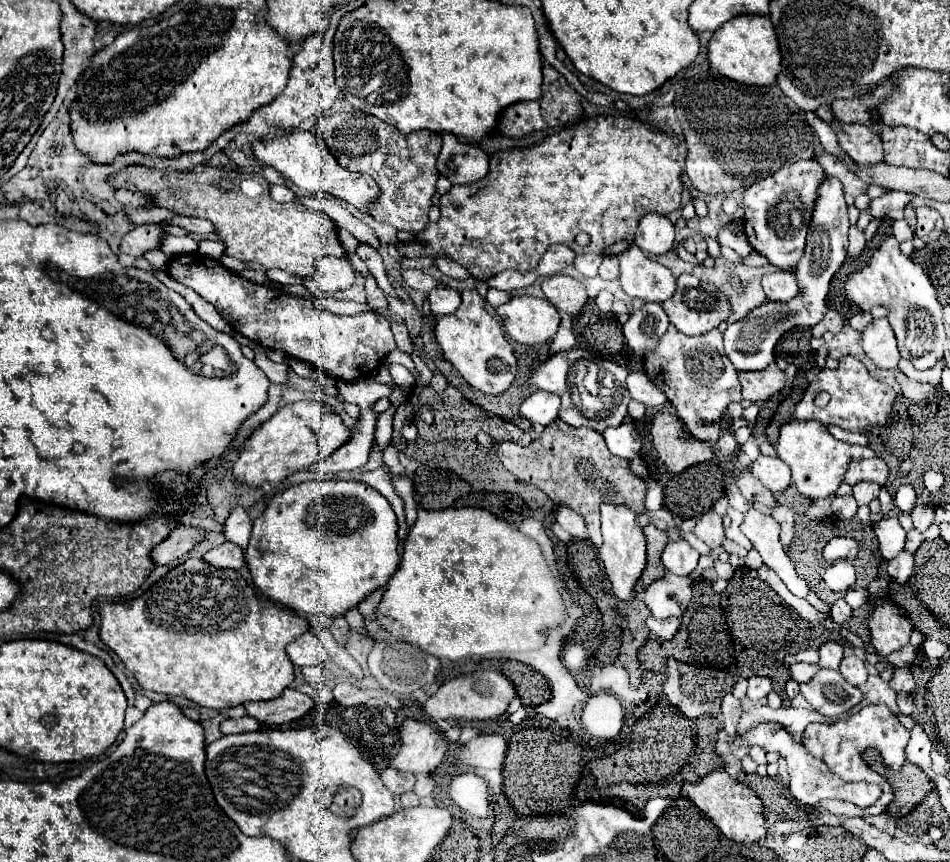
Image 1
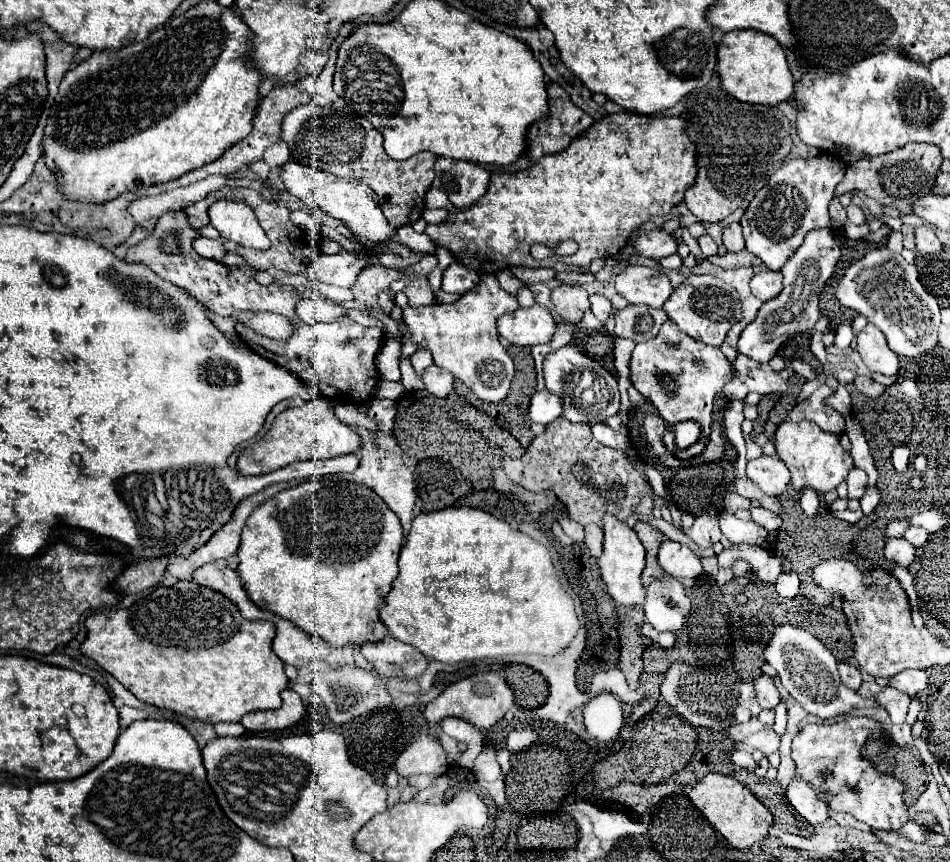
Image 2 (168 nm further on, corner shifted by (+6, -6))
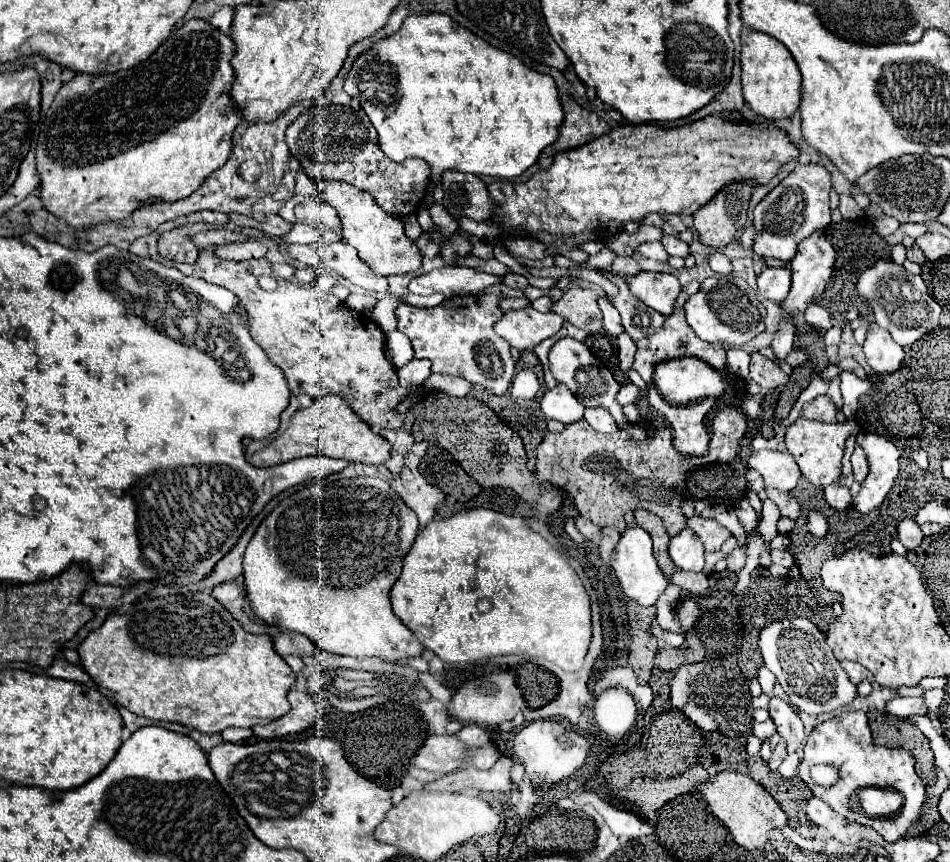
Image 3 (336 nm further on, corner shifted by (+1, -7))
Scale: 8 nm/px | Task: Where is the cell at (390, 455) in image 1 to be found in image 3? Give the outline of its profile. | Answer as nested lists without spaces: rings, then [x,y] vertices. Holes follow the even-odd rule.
[[[483,507],[461,511],[461,513],[455,513],[453,517],[447,517],[447,519],[433,519],[419,531],[413,547],[403,557],[403,571],[401,571],[399,579],[391,587],[391,607],[393,607],[393,613],[401,619],[401,623],[409,631],[413,631],[413,635],[445,663],[467,663],[469,661],[486,661],[492,657],[507,657],[507,655],[529,655],[529,657],[547,659],[547,661],[563,667],[565,671],[579,671],[583,667],[583,659],[587,655],[587,647],[591,641],[589,595],[585,593],[585,587],[579,581],[579,577],[575,575],[575,571],[559,555],[559,551],[553,549],[541,535],[527,529],[521,517],[505,515],[505,513],[483,509]],[[481,599],[487,599],[491,603],[489,611],[479,609]]]

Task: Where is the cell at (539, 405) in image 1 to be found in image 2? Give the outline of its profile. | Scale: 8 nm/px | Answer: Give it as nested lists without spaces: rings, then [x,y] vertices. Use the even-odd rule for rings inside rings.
[[[542,390],[542,392],[536,392],[532,396],[528,416],[530,416],[532,422],[550,424],[550,422],[554,422],[562,414],[562,410],[564,410],[562,408],[562,398],[558,394]]]

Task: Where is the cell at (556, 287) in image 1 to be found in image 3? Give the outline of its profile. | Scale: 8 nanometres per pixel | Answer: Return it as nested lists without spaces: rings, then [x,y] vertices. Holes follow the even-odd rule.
[[[571,287],[551,307],[551,311],[561,315],[571,325],[575,325],[575,321],[601,319],[601,311],[597,307],[597,297],[599,297],[597,291],[593,291],[589,287]]]

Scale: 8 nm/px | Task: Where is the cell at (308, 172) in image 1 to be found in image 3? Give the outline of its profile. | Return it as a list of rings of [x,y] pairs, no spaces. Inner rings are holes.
[[[321,181],[317,189],[323,193],[325,201],[337,209],[337,215],[343,225],[343,243],[357,249],[359,259],[371,267],[379,275],[403,275],[413,273],[421,267],[421,253],[413,245],[413,241],[405,235],[405,227],[401,219],[393,219],[385,215],[381,207],[375,203],[373,195],[363,189],[353,187],[351,183],[337,183],[337,181]]]

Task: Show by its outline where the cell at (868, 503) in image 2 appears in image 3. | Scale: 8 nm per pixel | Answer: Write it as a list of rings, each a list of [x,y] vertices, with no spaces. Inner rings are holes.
[[[859,433],[855,441],[863,447],[870,471],[853,503],[857,511],[871,513],[883,503],[889,489],[893,487],[895,477],[899,475],[901,451],[885,437],[873,433]]]

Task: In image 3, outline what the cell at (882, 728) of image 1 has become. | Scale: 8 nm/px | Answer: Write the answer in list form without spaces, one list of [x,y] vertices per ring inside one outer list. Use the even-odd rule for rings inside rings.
[[[849,711],[849,713],[841,713],[835,719],[829,719],[821,725],[817,725],[811,735],[807,737],[807,743],[803,747],[803,761],[799,765],[799,777],[801,781],[807,783],[807,787],[813,791],[815,797],[819,797],[821,801],[825,801],[833,811],[841,813],[843,817],[869,825],[873,829],[877,829],[885,841],[893,843],[897,839],[903,839],[907,835],[907,831],[917,823],[917,819],[921,817],[921,805],[925,801],[925,785],[919,779],[919,775],[915,773],[915,759],[909,757],[907,751],[901,749],[885,749],[885,747],[875,747],[871,743],[871,731],[869,731],[869,723],[867,723],[867,715],[863,711]],[[817,763],[831,763],[839,767],[839,781],[831,787],[819,787],[813,783],[813,779],[809,777],[809,767],[817,765]],[[861,787],[881,787],[881,789],[895,789],[903,795],[903,805],[901,811],[897,811],[895,817],[867,817],[861,815],[859,811],[855,811],[851,807],[851,795],[855,791],[859,791]]]

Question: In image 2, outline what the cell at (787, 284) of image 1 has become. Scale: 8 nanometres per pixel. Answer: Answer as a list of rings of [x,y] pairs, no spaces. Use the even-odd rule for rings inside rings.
[[[762,270],[762,272],[754,274],[754,278],[750,280],[750,288],[756,298],[760,298],[762,302],[768,302],[780,294],[782,274],[772,272],[772,270]]]

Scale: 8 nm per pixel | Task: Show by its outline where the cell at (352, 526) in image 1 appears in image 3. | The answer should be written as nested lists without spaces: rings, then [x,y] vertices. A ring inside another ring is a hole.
[[[319,479],[285,497],[257,527],[245,559],[245,589],[253,613],[281,629],[307,635],[319,649],[349,657],[379,657],[395,663],[423,651],[417,637],[401,625],[389,603],[389,589],[401,573],[401,561],[411,549],[419,521],[385,479]]]

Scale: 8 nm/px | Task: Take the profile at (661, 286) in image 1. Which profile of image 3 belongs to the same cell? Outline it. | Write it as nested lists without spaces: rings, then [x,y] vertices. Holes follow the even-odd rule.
[[[639,271],[633,277],[623,277],[623,281],[627,283],[629,291],[651,309],[659,311],[665,317],[673,313],[673,303],[681,291],[675,275]]]

